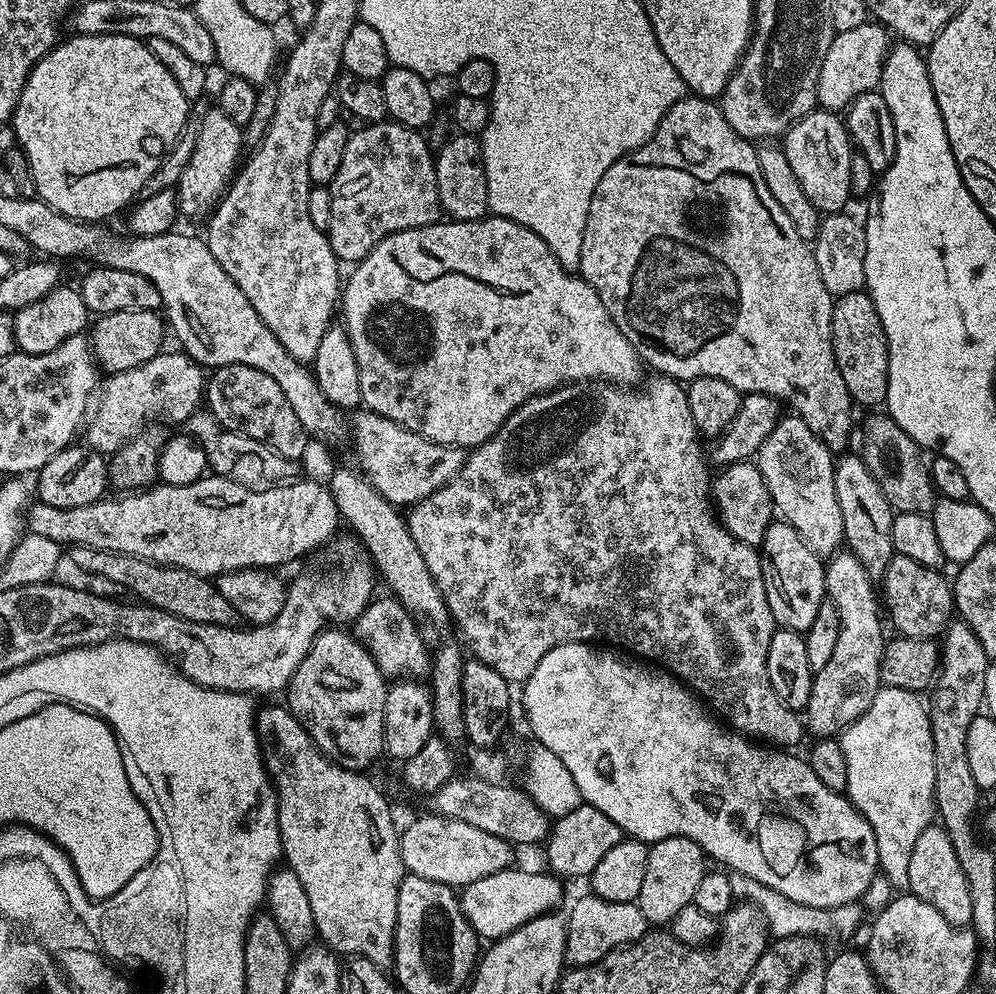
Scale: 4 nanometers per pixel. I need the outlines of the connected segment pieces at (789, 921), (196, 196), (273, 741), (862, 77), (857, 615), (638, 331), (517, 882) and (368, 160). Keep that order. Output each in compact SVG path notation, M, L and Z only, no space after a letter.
M738 872L730 874L730 886L739 901L753 904L759 909L769 925L769 935L773 939L810 936L821 945L829 946L828 944L836 944L846 937L852 937L857 932L863 916L866 916L865 909L859 901L832 908L803 906L800 902L786 898L784 894L764 886L762 882L757 882L754 878L748 878Z
M217 106L201 118L195 125L196 141L194 154L190 154L190 162L186 162L186 170L182 170L182 178L176 183L176 197L180 207L180 216L204 216L215 209L221 196L228 190L241 163L240 150L245 149L245 133Z
M261 707L256 713L256 735L264 766L276 785L282 856L287 867L298 874L310 898L317 937L341 957L361 956L379 968L387 969L393 963L398 943L398 890L406 875L400 857L398 824L396 828L387 798L368 774L355 772L329 760L287 707Z
M879 22L835 33L830 50L826 50L826 58L822 58L822 71L818 73L817 105L824 110L844 110L850 102L854 102L854 98L858 98L858 94L877 91L889 51L890 33Z
M840 550L836 555L827 557L824 587L827 599L836 607L840 629L830 662L826 662L826 666L822 666L822 670L815 672L812 678L806 728L813 737L839 737L844 728L851 726L866 712L880 690L880 663L886 643L885 621L882 619L882 604L877 589L875 592L872 584L873 577L868 575L866 566L862 566L851 550Z
M695 94L685 95L658 122L658 130L641 148L627 152L598 182L594 190L594 198L590 198L590 210L586 214L586 230L582 234L582 262L579 275L602 298L602 306L610 314L614 326L622 330L622 334L634 346L645 365L653 368L653 373L671 376L677 382L687 382L699 376L722 378L722 382L730 382L741 392L747 394L766 394L788 404L795 415L800 416L814 430L814 434L834 454L845 451L848 439L852 436L852 408L854 401L850 390L846 390L846 382L836 368L836 359L832 349L832 306L834 298L822 286L822 274L818 274L818 262L815 251L809 241L798 238L798 230L786 218L782 206L774 202L770 189L762 179L762 170L756 157L757 145L753 141L742 138L726 122L719 103Z
M513 866L502 869L498 874L490 874L490 878L478 878L478 882L466 885L458 896L460 909L477 937L495 942L518 930L518 926L559 909L556 907L564 896L564 888L560 885L563 883L555 875L544 872L523 872L519 866Z
M395 122L364 124L349 135L346 151L342 153L342 166L330 185L332 194L332 221L327 230L327 238L334 250L337 261L359 262L385 240L390 234L421 228L437 223L441 219L436 162L433 149L428 149L424 141L425 133L415 128L407 128Z

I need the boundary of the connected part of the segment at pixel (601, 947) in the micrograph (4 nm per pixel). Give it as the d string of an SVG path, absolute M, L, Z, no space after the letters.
M585 894L569 912L566 912L566 954L564 962L568 968L590 966L616 948L624 948L635 940L648 935L650 925L636 902L606 902L606 898L598 898Z

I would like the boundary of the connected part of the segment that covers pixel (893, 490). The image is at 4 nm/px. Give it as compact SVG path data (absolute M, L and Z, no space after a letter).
M880 410L873 412L876 413L864 420L864 445L858 448L859 455L864 457L870 474L874 474L882 494L886 494L886 502L890 502L896 512L931 513L938 493L932 485L932 477L928 474L928 464L920 457L920 445L891 416Z

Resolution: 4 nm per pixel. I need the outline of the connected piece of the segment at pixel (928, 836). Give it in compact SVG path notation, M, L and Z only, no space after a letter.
M931 826L922 830L914 850L911 851L909 864L909 888L911 895L922 898L922 902L930 902L946 922L955 928L966 928L972 923L974 909L970 906L970 886L966 886L966 874L962 874L962 866L958 866L958 857L954 854L954 846L950 846L950 838L942 826Z

